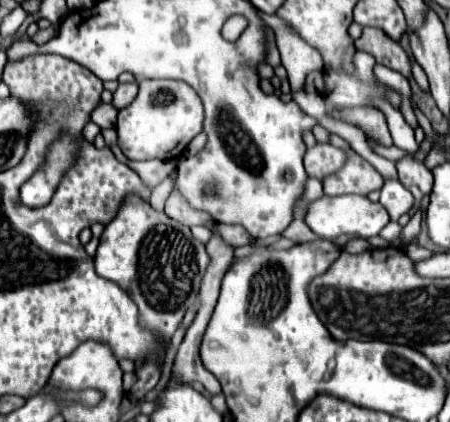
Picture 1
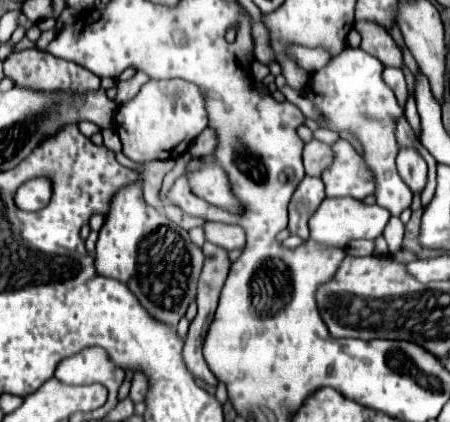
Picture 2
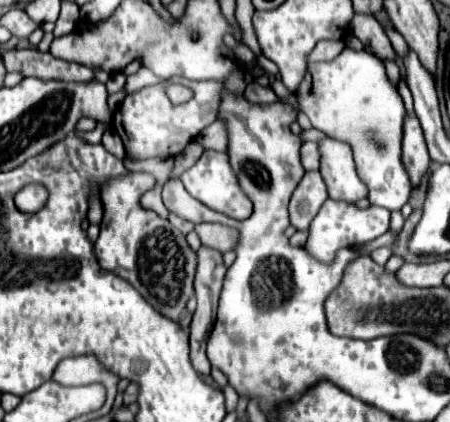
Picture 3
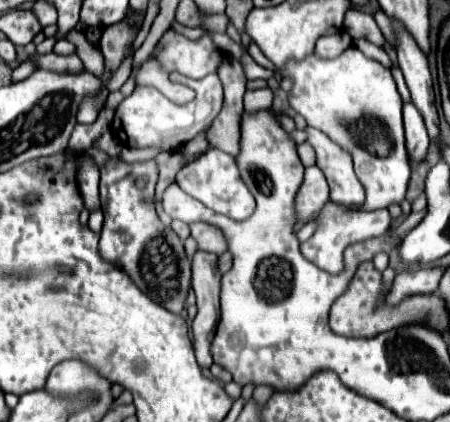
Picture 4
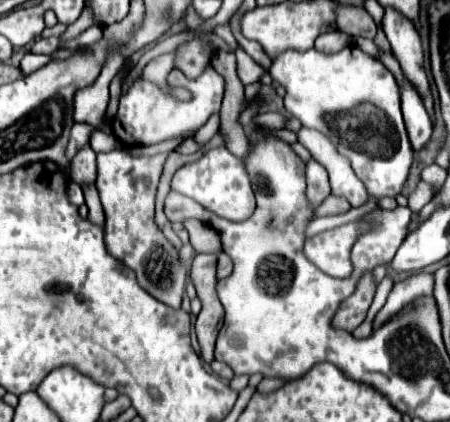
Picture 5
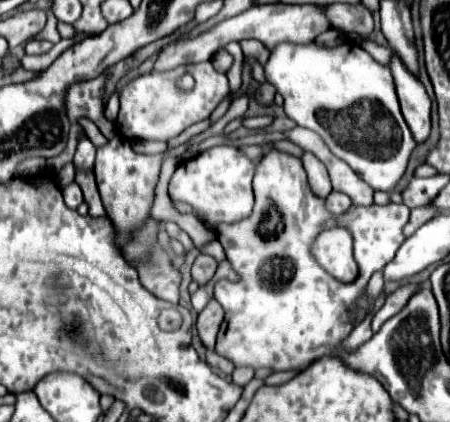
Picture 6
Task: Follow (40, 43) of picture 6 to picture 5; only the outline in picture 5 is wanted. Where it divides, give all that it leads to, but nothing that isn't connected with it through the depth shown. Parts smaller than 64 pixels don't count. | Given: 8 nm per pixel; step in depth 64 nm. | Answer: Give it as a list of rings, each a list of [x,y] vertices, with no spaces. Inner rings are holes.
[[[50,36],[50,38],[40,38],[32,44],[32,52],[34,54],[54,54],[58,50],[60,38],[58,36]]]

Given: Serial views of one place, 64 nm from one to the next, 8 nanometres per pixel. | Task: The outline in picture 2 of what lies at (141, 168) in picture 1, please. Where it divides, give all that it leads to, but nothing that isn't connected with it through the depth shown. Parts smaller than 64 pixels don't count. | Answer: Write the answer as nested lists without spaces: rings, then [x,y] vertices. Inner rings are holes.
[[[164,160],[164,162],[150,162],[146,164],[146,170],[140,172],[144,178],[144,200],[146,204],[154,206],[156,210],[162,210],[162,202],[160,202],[160,186],[162,186],[162,178],[164,174],[174,166],[172,160]]]

